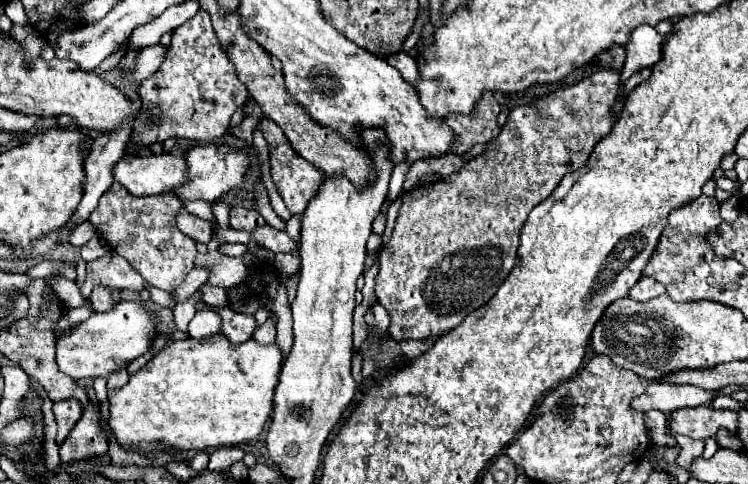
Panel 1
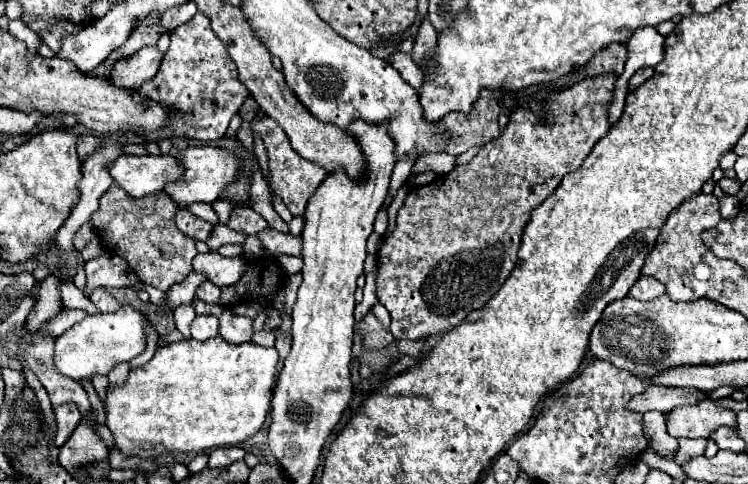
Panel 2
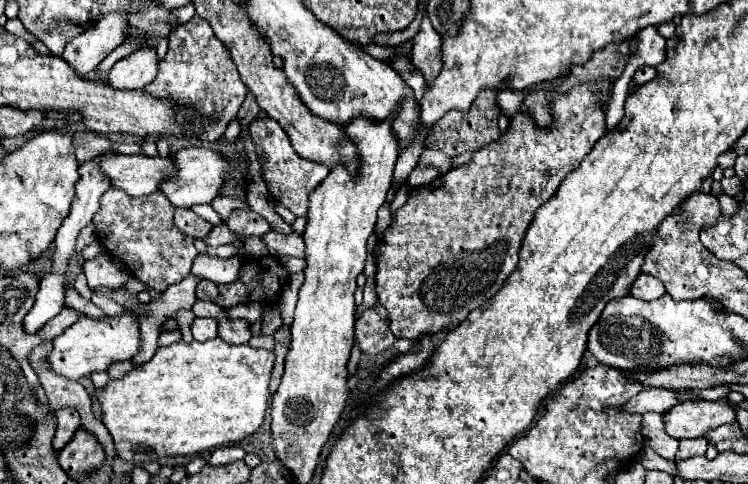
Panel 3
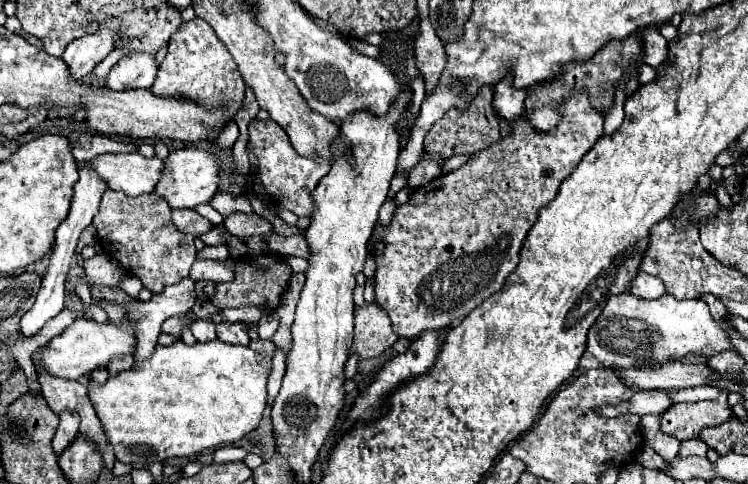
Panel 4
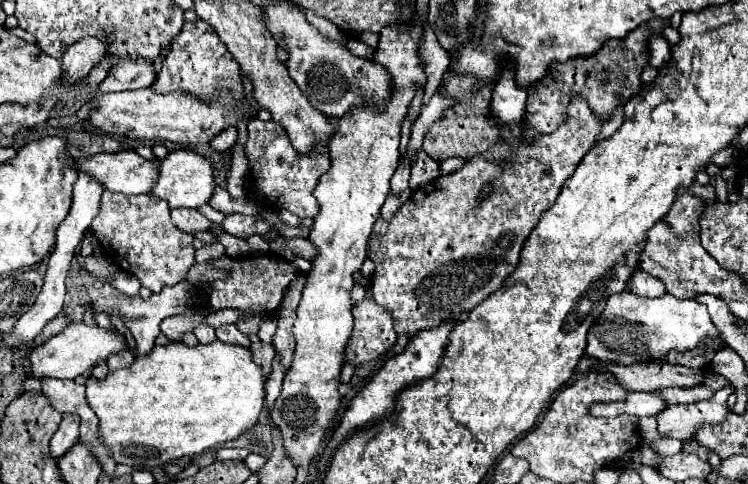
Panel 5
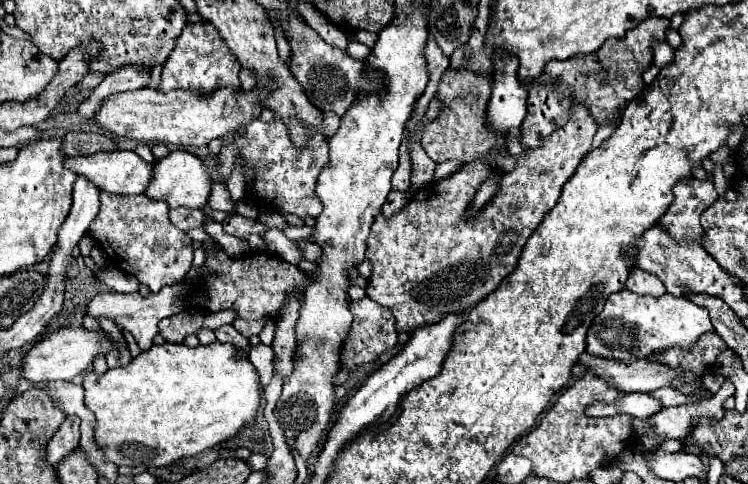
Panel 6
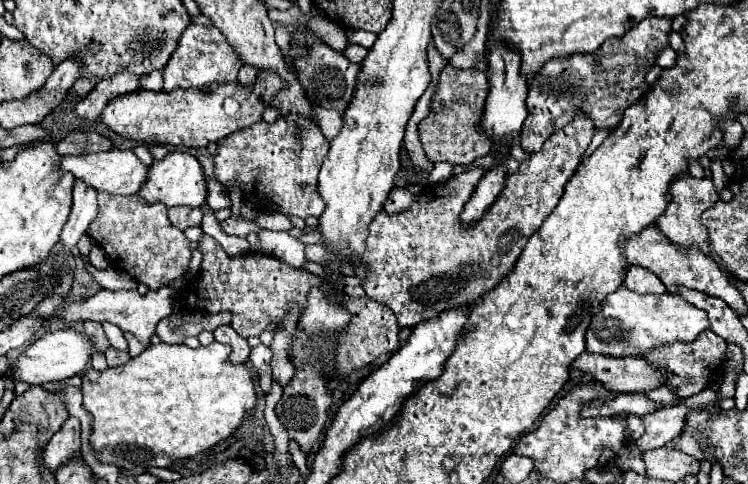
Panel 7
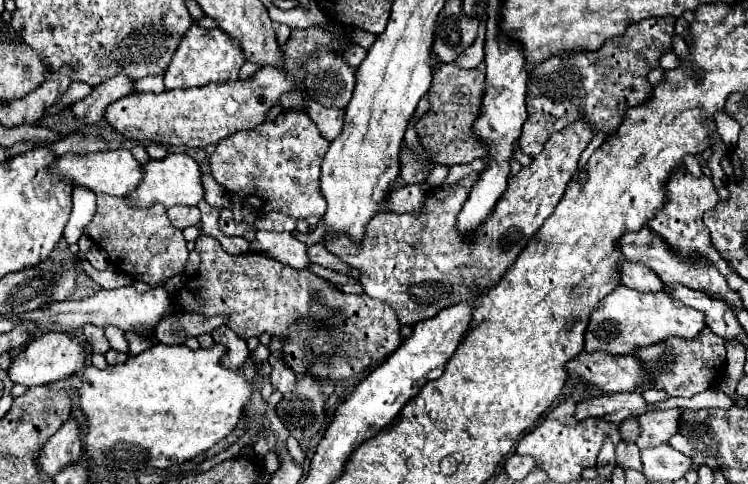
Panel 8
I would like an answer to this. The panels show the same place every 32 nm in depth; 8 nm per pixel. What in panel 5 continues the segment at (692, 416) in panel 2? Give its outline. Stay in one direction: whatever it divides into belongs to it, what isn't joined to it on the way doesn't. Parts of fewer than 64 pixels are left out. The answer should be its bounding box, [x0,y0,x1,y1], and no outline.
[658,388,732,440]

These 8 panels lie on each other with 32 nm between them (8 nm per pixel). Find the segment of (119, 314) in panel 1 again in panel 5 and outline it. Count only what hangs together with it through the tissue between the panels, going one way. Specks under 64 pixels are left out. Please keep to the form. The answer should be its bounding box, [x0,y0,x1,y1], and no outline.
[30,322,130,380]

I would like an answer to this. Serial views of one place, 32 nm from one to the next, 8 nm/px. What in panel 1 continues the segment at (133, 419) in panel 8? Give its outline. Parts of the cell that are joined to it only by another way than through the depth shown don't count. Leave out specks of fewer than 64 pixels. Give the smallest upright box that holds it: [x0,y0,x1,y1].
[110,334,282,450]

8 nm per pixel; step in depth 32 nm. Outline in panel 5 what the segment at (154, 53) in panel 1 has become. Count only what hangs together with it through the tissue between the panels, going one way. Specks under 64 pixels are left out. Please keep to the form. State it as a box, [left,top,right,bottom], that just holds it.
[98,58,156,92]

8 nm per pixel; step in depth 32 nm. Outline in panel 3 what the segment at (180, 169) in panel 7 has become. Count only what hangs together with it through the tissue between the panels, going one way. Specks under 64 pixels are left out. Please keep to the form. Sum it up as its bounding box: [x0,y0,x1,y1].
[160,146,234,208]

